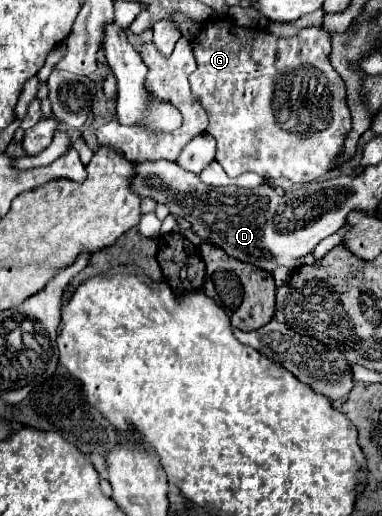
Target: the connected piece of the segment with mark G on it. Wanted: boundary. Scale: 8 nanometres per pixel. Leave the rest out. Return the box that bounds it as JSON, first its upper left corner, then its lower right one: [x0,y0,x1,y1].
[190,18,352,184]

